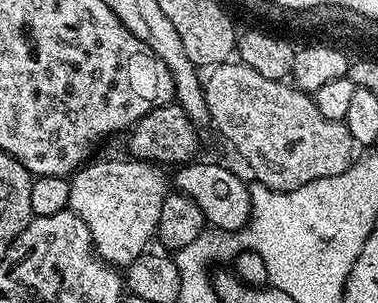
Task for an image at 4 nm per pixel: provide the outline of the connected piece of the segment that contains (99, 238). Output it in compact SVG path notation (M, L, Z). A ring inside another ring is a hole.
M128 160L129 162L97 162L90 161L72 175L69 187L69 209L83 220L91 232L93 248L97 257L118 268L128 268L140 254L146 253L145 246L154 241L159 216L163 212L163 200L171 193L171 182L160 165L144 160Z

